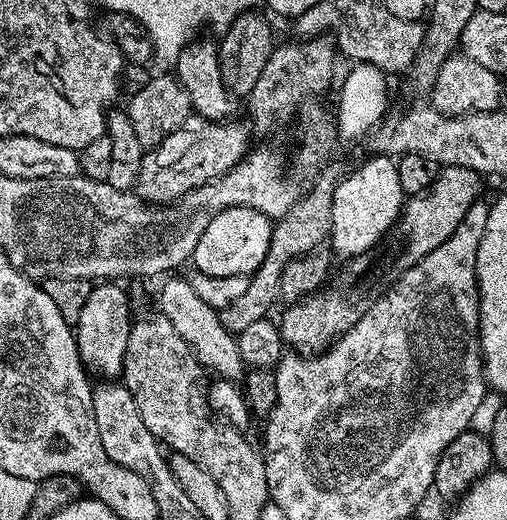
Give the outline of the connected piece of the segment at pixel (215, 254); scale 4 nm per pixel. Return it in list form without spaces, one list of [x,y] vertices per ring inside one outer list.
[[[227,207],[206,220],[193,256],[194,270],[209,277],[252,276],[270,251],[272,220],[257,209]]]

